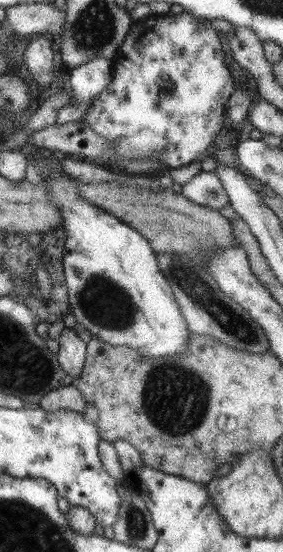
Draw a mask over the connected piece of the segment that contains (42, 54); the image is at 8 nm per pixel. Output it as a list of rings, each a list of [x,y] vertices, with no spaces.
[[[32,35],[23,61],[38,87],[48,87],[52,83],[52,55],[54,53],[49,42],[42,35]]]

